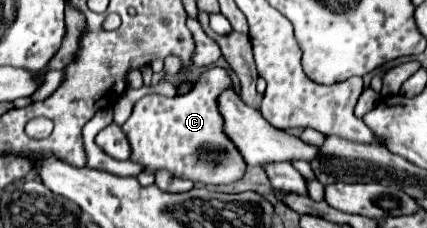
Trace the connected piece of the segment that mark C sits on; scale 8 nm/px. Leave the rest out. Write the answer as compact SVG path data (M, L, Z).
M214 66L204 70L188 94L174 98L144 96L136 102L122 130L130 142L130 162L144 166L146 172L168 170L176 178L188 178L202 184L232 184L246 174L246 162L240 150L224 134L224 118L216 106L216 98L224 90L234 90L234 82L226 68Z

